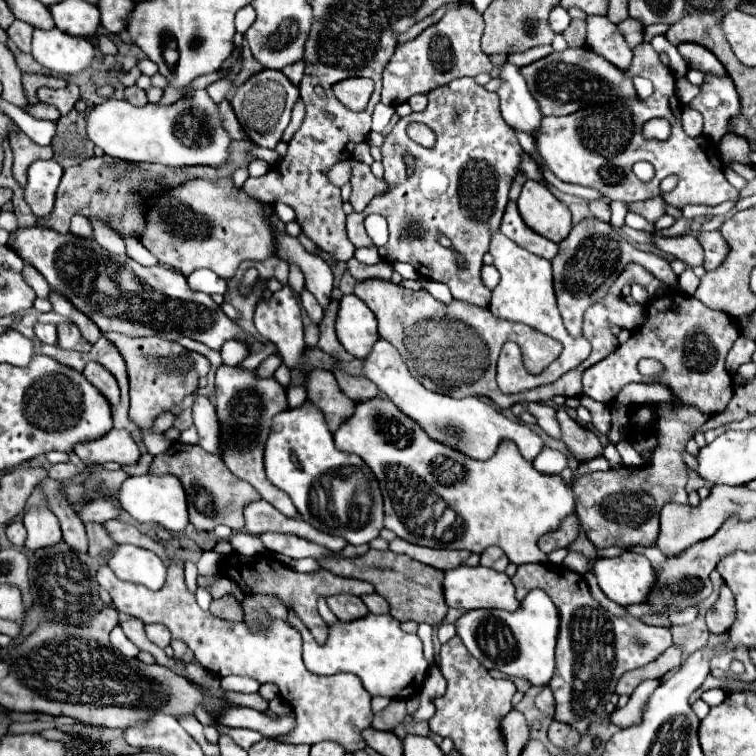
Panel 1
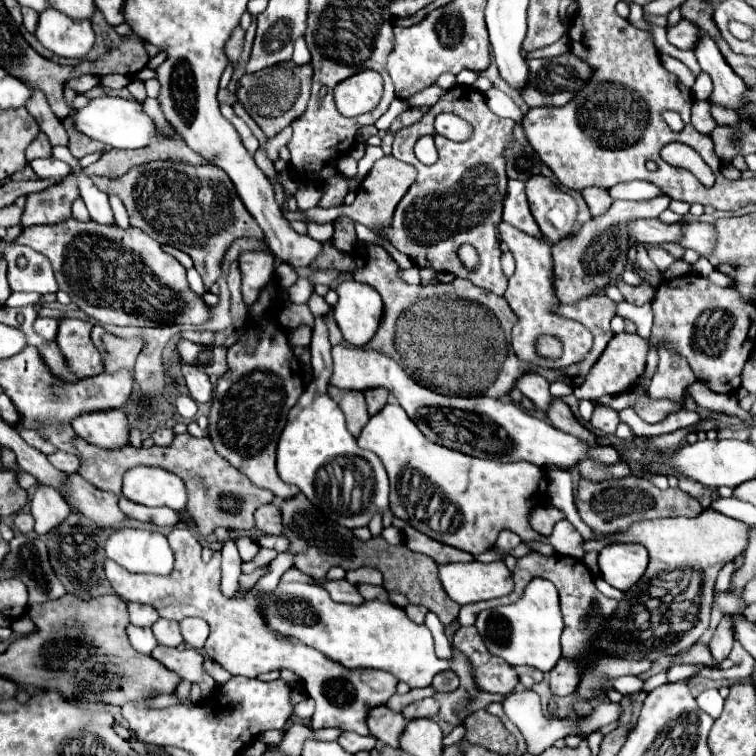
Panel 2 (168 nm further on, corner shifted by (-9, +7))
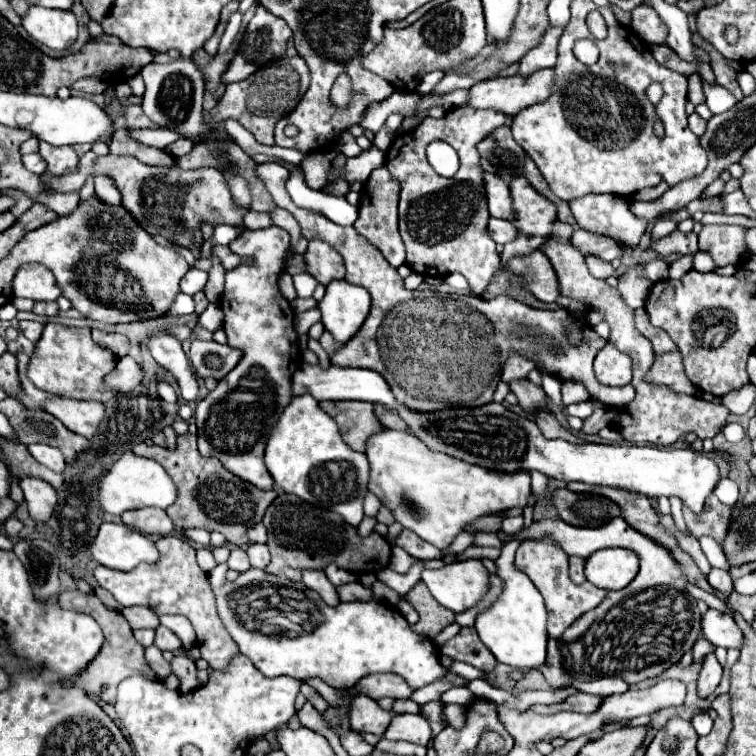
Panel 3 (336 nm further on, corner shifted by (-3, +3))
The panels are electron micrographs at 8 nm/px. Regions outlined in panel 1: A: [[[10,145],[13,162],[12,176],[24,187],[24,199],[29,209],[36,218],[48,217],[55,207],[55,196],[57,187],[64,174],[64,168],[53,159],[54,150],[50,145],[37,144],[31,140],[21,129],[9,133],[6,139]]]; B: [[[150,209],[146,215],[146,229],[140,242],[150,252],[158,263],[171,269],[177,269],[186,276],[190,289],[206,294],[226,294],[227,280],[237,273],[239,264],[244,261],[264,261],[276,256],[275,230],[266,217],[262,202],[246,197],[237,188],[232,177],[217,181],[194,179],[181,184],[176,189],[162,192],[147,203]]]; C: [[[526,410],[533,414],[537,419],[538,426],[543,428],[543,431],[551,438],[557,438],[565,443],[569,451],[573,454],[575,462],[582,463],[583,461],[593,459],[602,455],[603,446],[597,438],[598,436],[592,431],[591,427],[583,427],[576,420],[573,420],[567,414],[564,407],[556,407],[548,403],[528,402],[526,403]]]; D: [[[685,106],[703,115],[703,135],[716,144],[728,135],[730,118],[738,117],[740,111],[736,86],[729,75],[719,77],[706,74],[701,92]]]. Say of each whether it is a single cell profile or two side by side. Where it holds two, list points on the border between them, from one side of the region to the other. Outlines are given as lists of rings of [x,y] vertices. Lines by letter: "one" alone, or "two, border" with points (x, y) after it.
A: two, border (51, 159), (37, 159), (33, 161), (27, 168), (24, 186)
B: two, border (186, 277), (194, 269), (207, 268), (226, 280)
C: two, border (557, 408), (555, 416), (562, 438)
D: one

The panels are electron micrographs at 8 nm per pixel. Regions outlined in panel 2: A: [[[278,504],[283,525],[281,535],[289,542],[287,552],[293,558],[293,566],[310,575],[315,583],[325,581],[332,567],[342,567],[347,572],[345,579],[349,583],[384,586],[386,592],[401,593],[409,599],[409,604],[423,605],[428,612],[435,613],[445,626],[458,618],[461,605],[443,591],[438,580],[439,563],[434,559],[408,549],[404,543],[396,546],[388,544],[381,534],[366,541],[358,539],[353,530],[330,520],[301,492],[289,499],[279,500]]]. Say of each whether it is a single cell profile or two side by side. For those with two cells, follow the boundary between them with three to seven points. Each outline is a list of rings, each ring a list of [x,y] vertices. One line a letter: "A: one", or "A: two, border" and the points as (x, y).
A: two, border (346, 571), (362, 566), (371, 566), (381, 573), (383, 585)

